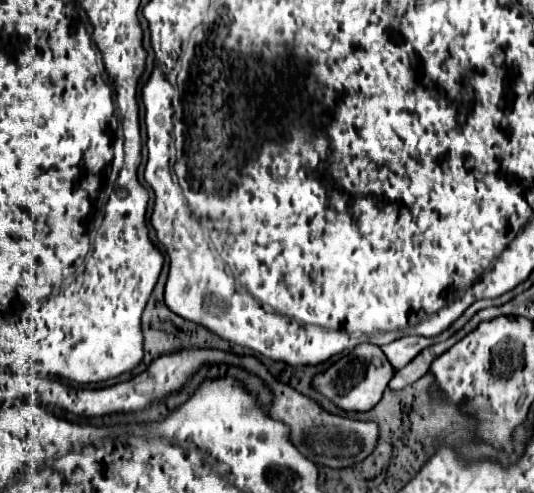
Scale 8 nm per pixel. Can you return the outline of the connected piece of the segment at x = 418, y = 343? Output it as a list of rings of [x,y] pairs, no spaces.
[[[405,336],[405,338],[399,338],[391,344],[385,344],[381,346],[381,350],[385,352],[385,356],[391,360],[393,368],[399,370],[403,368],[405,364],[409,364],[423,348],[427,346],[433,346],[437,344],[435,338],[425,338],[425,336]]]

